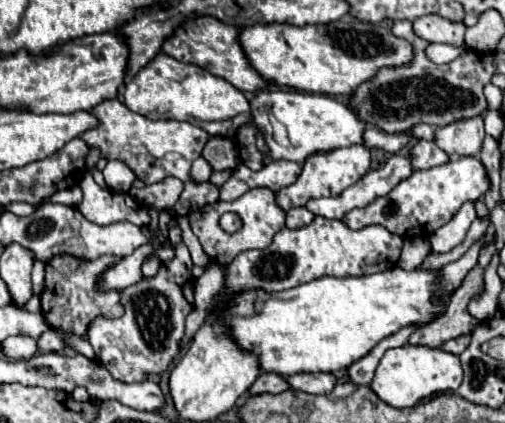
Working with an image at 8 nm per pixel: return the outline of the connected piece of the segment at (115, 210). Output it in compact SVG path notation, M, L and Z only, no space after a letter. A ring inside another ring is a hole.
M89 172L83 176L81 188L83 188L83 202L77 208L89 222L107 226L113 222L127 220L135 226L147 226L151 220L145 204L137 202L131 194L117 194L99 188Z

